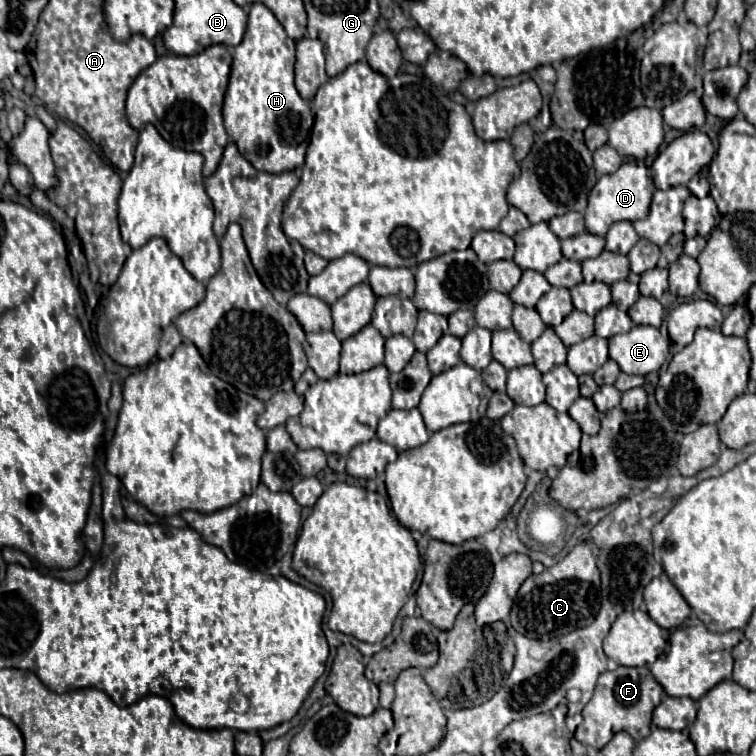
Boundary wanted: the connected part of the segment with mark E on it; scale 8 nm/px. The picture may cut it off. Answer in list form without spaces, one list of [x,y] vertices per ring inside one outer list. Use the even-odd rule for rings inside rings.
[[[634,326],[626,334],[610,338],[610,358],[626,374],[646,376],[666,362],[670,342],[654,326]]]

